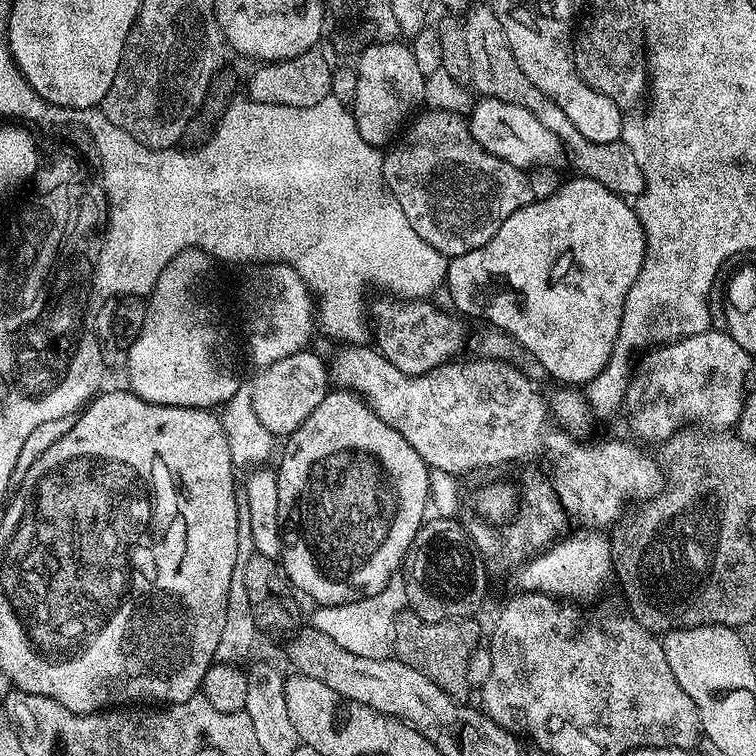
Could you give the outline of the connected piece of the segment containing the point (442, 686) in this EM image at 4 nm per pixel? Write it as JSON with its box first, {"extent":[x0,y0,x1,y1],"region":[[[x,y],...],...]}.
{"extent":[392,610,482,701],"region":[[[410,610],[402,611],[392,631],[395,659],[406,666],[414,666],[418,674],[426,674],[426,678],[430,678],[430,682],[434,682],[434,686],[438,686],[438,690],[445,692],[451,700],[467,701],[470,685],[466,678],[466,665],[470,654],[474,654],[474,650],[482,644],[480,628],[474,621],[472,618],[461,618],[446,622],[422,622],[418,614]]]}

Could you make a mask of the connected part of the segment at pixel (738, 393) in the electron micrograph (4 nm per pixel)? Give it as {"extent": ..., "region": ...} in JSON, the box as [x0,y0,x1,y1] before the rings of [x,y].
{"extent":[623,330,754,442],"region":[[[709,330],[702,334],[685,336],[673,339],[663,346],[656,346],[647,353],[648,356],[640,364],[640,369],[635,369],[634,375],[628,381],[628,389],[624,395],[623,407],[628,408],[628,424],[632,432],[642,439],[656,440],[662,442],[675,432],[685,427],[684,420],[704,420],[707,416],[724,415],[732,422],[739,421],[740,412],[744,409],[746,399],[746,387],[744,383],[748,380],[748,371],[754,364],[754,357],[734,338],[729,336],[727,331]]]}

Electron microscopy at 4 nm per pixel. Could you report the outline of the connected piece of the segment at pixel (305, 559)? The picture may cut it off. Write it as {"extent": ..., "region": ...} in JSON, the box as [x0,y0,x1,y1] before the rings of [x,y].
{"extent":[276,390,429,605],"region":[[[347,390],[329,391],[328,395],[322,398],[322,402],[318,402],[314,414],[310,414],[310,418],[306,418],[306,422],[302,422],[302,426],[298,426],[298,430],[294,430],[291,436],[287,437],[285,444],[288,445],[285,446],[284,453],[280,456],[280,464],[278,463],[276,468],[278,514],[282,521],[284,538],[282,567],[284,573],[288,575],[293,589],[300,594],[305,592],[310,599],[316,600],[312,602],[317,605],[345,604],[378,594],[388,585],[388,581],[401,571],[404,558],[408,555],[408,548],[414,542],[420,525],[426,519],[429,494],[428,465],[420,457],[418,450],[414,450],[414,446],[410,446],[410,442],[406,442],[406,438],[402,438],[402,434],[398,434],[398,430],[386,426],[386,422],[382,422],[376,414],[368,411],[368,405],[356,393]]]}

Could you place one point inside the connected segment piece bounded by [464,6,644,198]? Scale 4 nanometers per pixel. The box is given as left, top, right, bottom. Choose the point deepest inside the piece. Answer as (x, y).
(496, 75)

